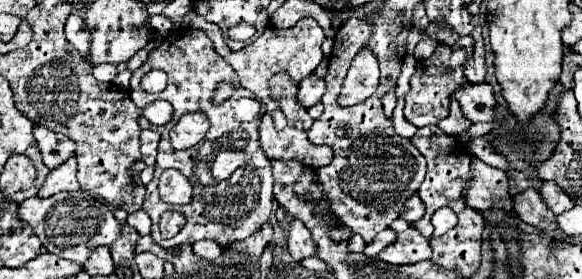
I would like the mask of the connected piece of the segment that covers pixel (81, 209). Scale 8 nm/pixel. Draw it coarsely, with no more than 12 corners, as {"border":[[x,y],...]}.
{"border":[[82,189],[30,197],[18,215],[50,253],[84,263],[120,237]]}

